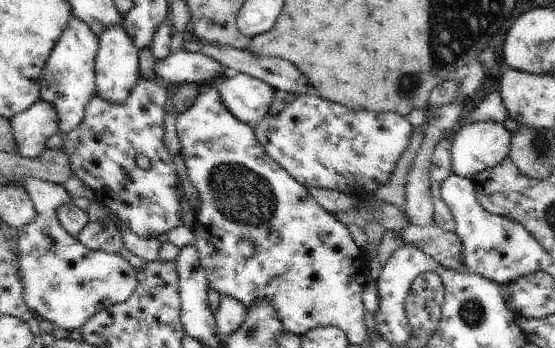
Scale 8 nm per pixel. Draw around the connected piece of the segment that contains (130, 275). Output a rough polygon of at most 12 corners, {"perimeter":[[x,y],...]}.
{"perimeter":[[30,177],[38,214],[20,234],[24,302],[80,330],[125,302],[136,272],[88,249],[58,208],[75,198]]}

